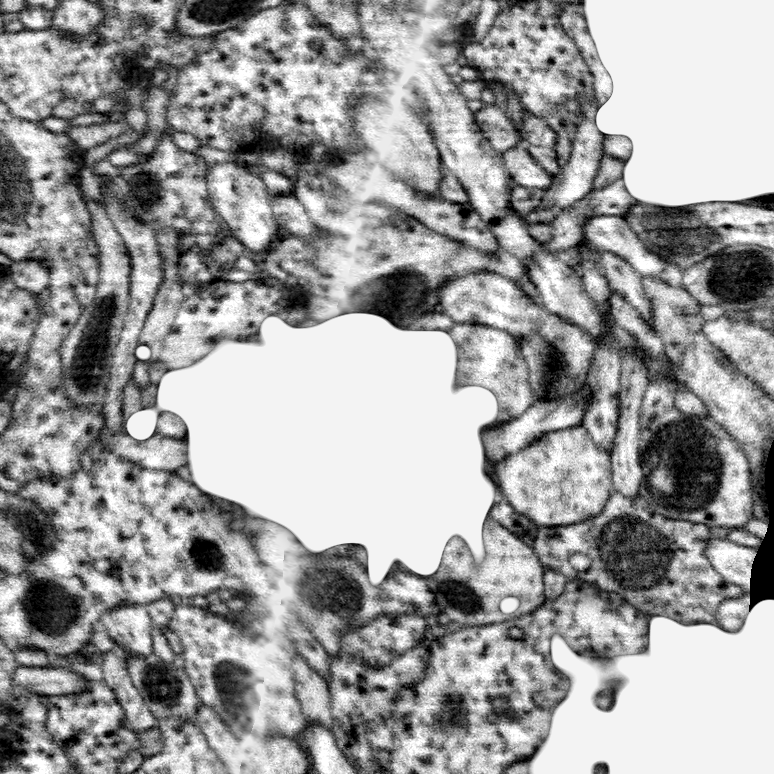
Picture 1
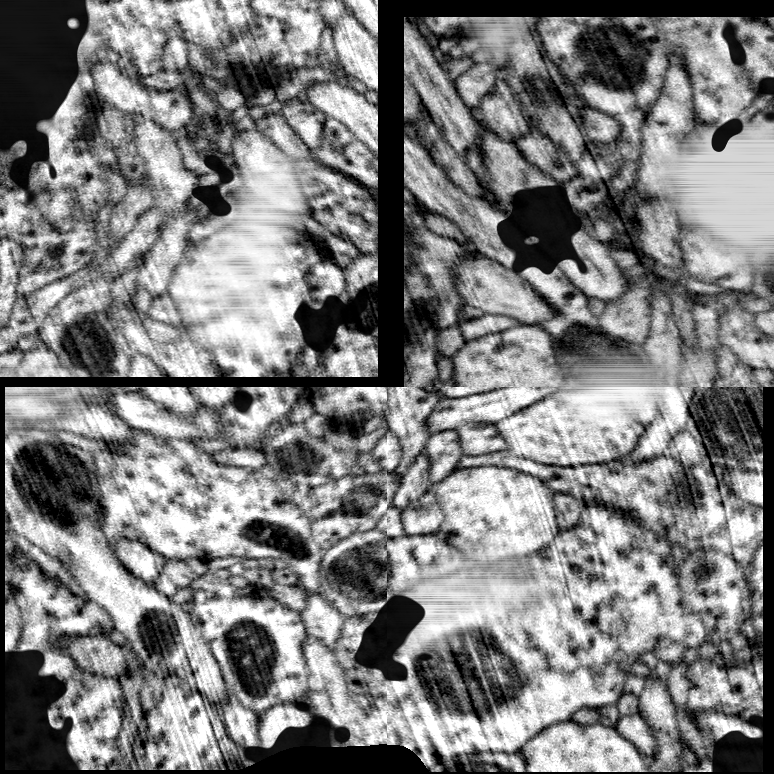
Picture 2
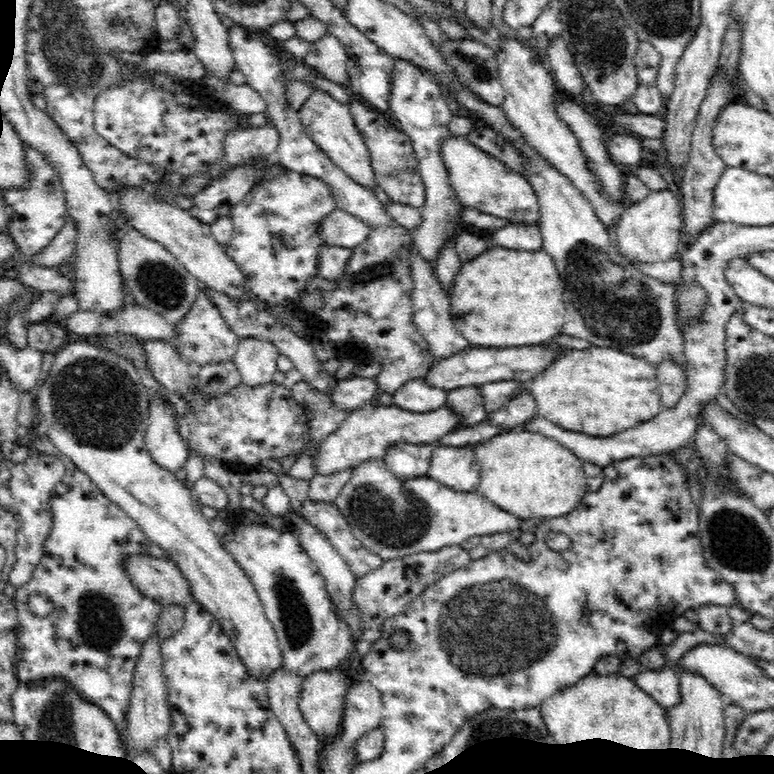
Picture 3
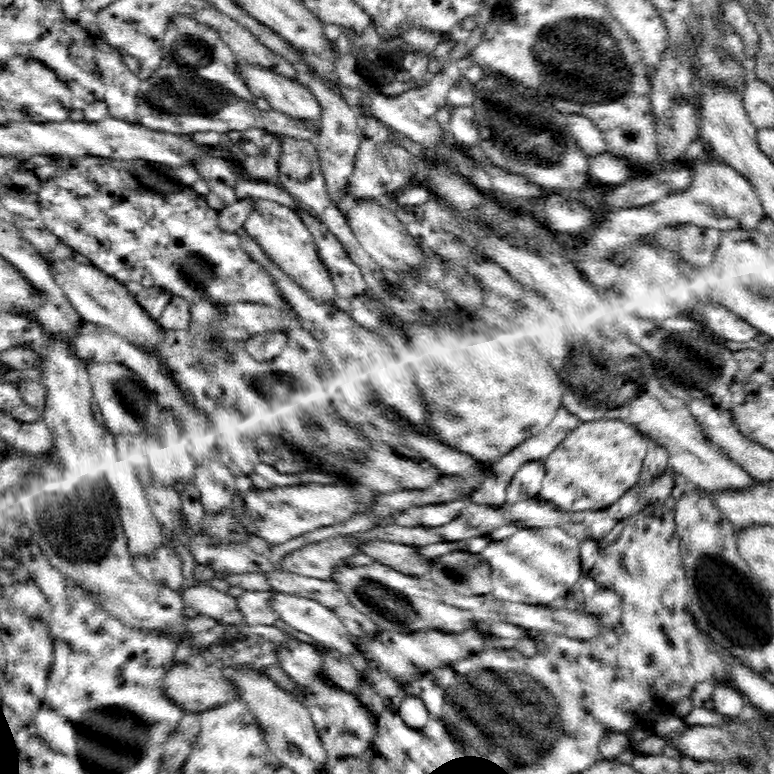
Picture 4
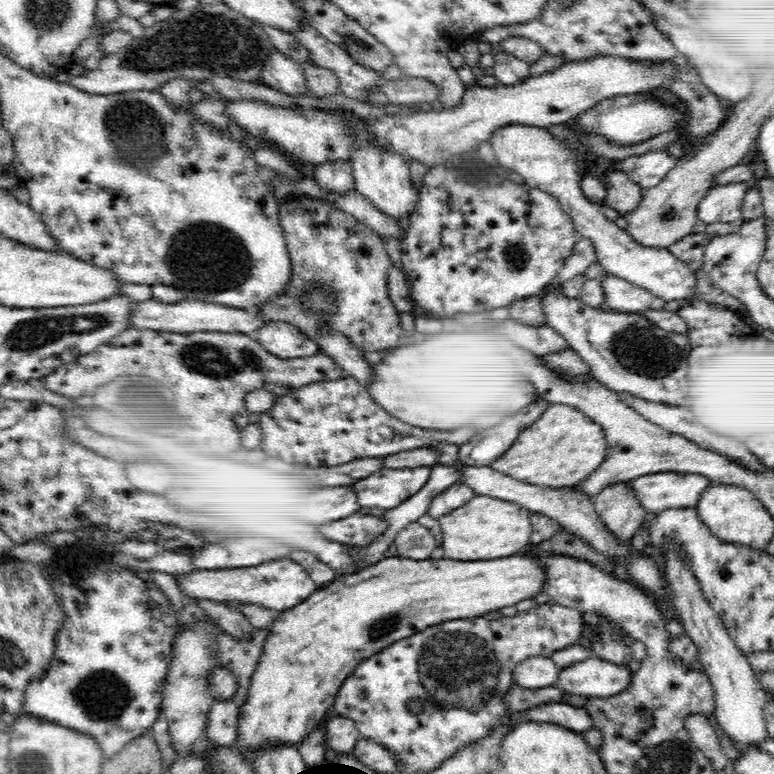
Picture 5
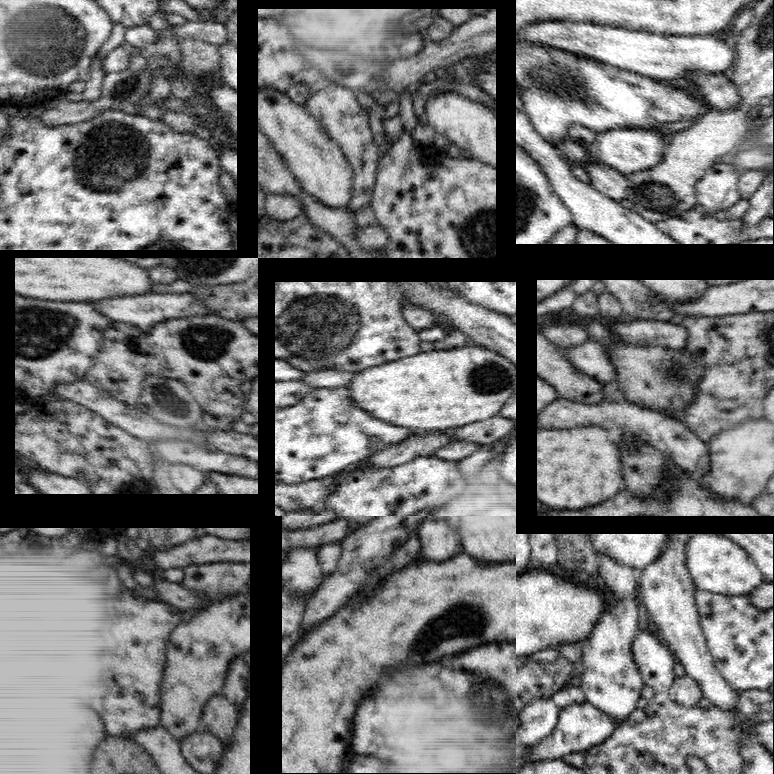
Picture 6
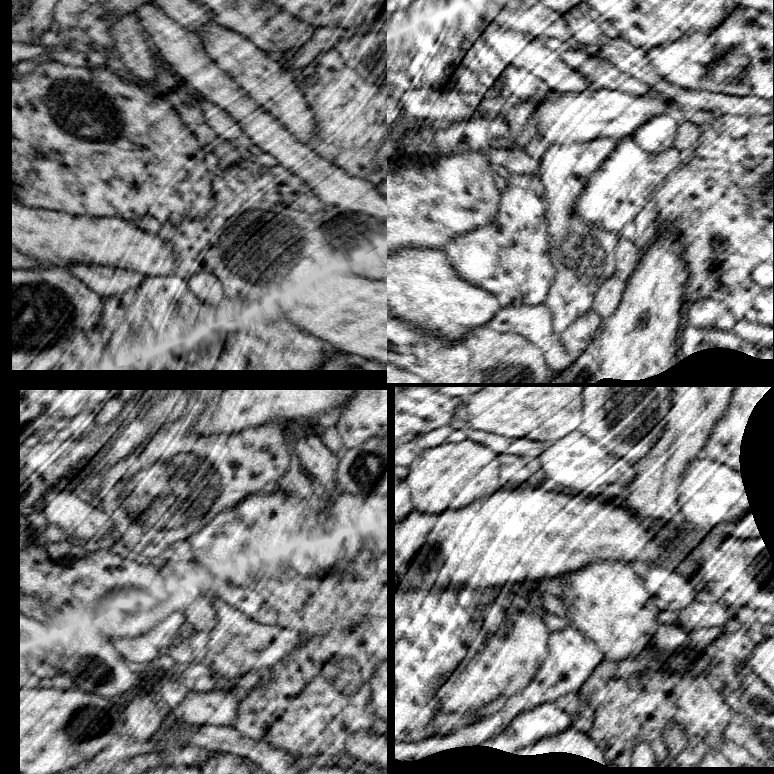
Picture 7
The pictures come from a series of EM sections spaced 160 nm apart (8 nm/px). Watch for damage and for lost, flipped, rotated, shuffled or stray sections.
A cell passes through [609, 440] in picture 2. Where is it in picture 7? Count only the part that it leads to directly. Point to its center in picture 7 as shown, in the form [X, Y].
[537, 402]

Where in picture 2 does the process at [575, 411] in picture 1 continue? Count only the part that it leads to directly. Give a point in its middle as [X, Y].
[489, 408]

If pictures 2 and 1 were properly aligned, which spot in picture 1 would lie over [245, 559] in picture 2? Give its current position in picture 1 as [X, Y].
[207, 591]

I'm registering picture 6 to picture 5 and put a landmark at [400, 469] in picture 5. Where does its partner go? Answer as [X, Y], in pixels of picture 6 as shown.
[407, 468]

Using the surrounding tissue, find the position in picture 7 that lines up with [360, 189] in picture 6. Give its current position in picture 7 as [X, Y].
[351, 149]

